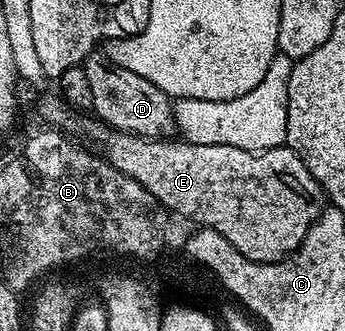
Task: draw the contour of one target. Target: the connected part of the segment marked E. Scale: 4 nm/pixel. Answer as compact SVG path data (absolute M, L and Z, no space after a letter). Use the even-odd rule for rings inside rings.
M57 94L42 98L41 116L46 125L76 134L99 150L111 166L135 178L162 209L170 208L194 220L194 225L223 234L239 254L257 264L275 264L292 256L327 204L319 182L287 146L248 152L226 144L191 144L184 138L149 139L110 128L93 114L78 115Z

